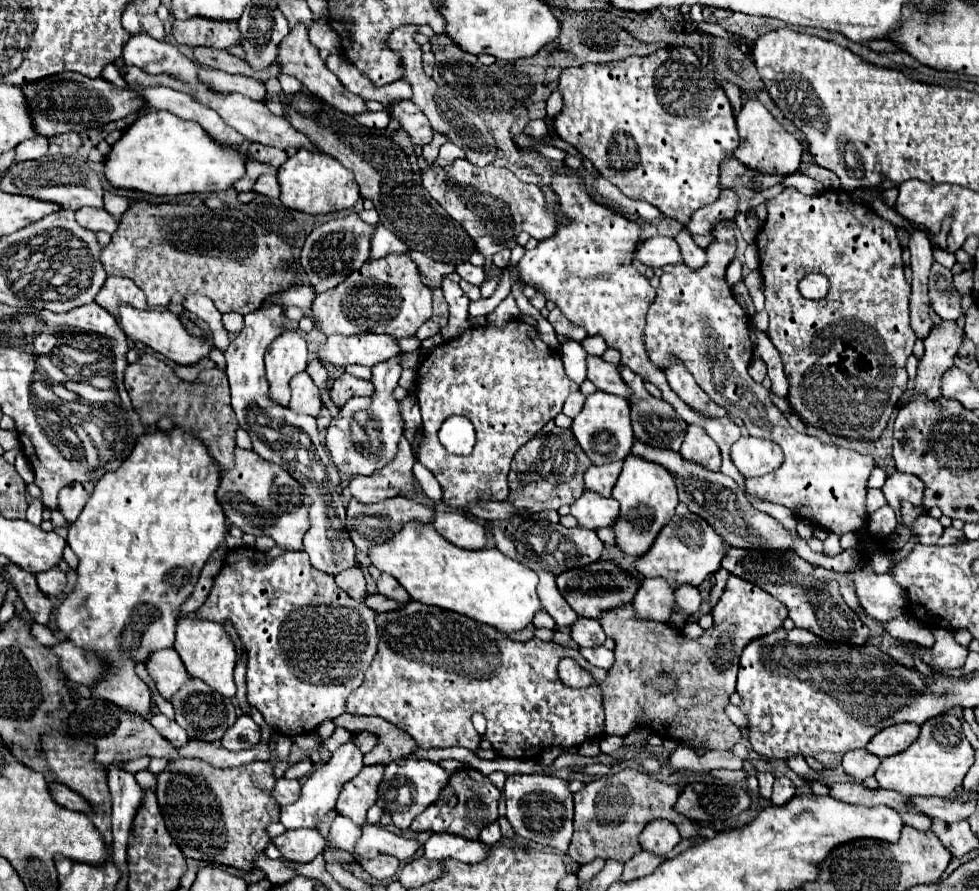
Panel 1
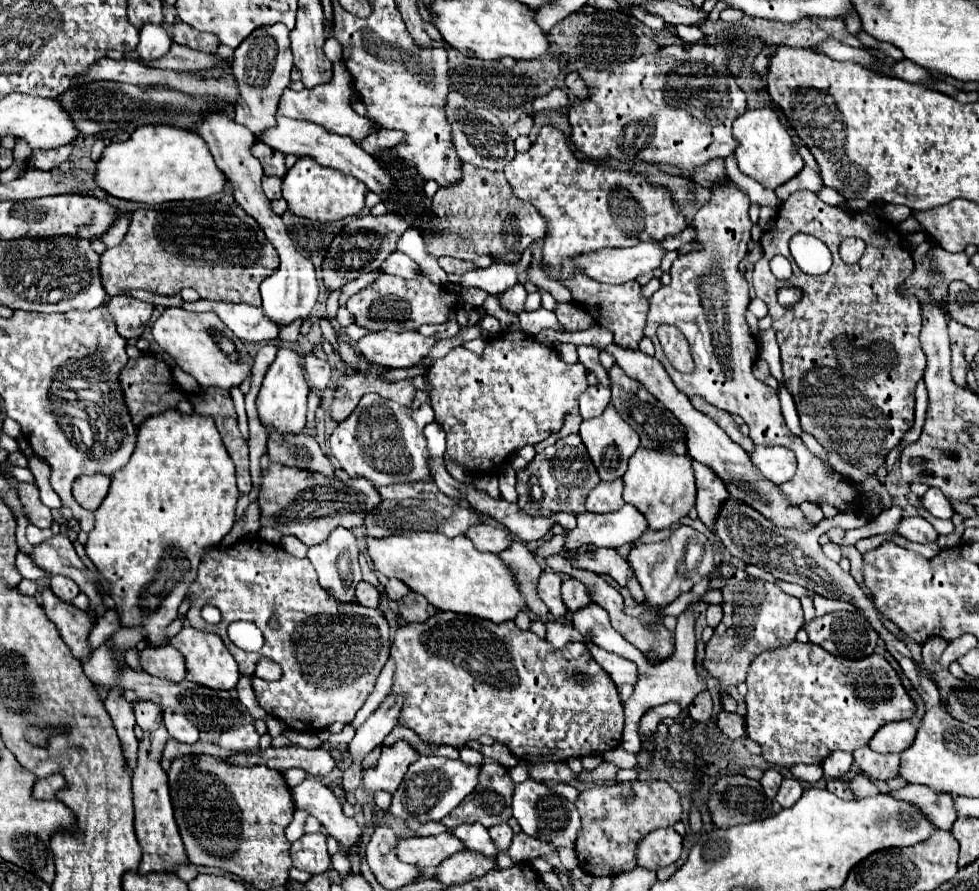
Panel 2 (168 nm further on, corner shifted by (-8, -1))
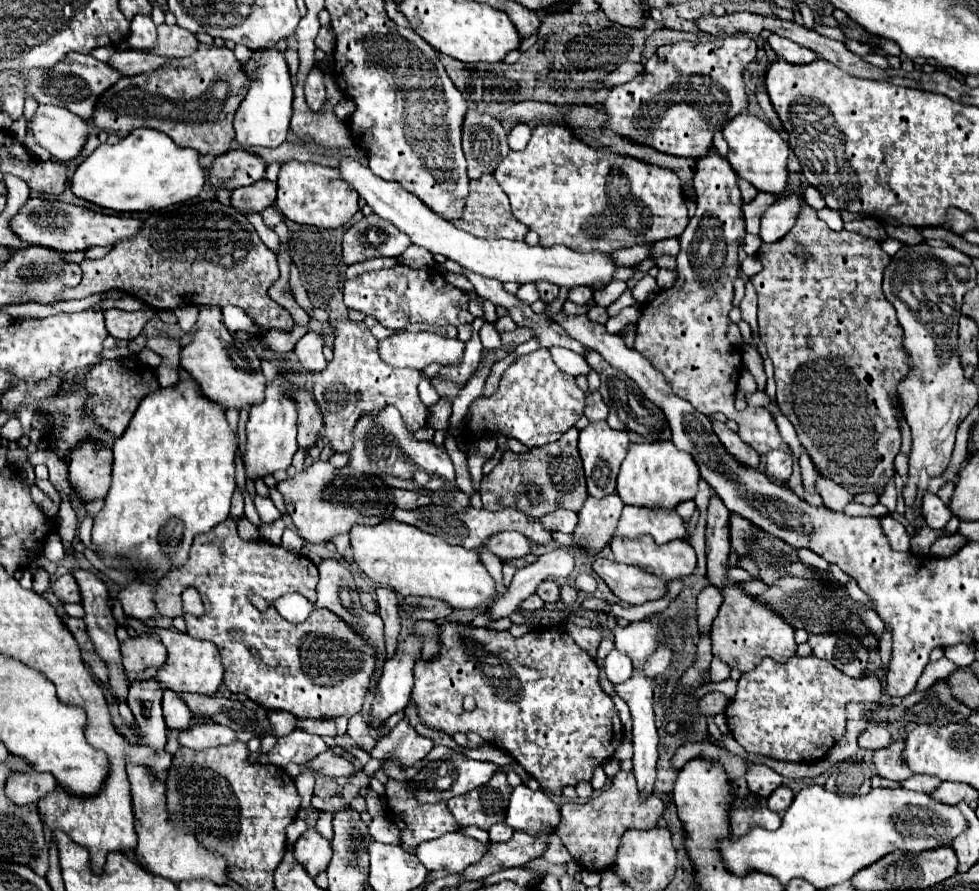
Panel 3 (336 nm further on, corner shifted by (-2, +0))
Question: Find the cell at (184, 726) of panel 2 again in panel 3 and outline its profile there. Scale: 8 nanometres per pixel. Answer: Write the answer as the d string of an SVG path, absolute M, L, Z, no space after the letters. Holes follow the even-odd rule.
M165 690L163 694L163 716L167 728L173 732L181 732L191 724L191 710L185 706L185 702L181 702L181 698L177 698L173 690Z

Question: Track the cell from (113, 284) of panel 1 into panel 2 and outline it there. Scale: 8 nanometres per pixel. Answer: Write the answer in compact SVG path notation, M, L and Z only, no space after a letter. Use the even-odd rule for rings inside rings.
M125 293L111 297L109 303L105 303L105 307L113 315L119 335L125 339L141 337L147 321L151 319L151 313L153 313L151 303L139 301L135 297L125 295Z

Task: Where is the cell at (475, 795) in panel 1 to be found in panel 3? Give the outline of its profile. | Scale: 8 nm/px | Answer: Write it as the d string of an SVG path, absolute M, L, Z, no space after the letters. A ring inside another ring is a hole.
M495 772L487 784L467 792L465 796L451 798L447 804L461 826L489 830L493 824L505 820L511 792L513 788L509 786L505 772Z

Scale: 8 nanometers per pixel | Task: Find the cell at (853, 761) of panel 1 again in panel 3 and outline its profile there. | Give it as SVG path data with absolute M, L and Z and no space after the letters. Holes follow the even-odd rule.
M897 740L897 742L891 742L887 748L881 748L875 752L873 764L883 778L903 782L913 776L909 766L905 766L903 750L905 750L905 740Z

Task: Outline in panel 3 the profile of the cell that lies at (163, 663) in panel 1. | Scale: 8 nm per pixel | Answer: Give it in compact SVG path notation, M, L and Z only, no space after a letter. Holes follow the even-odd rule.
M135 636L121 642L121 664L127 672L143 672L145 668L161 668L167 658L165 646L151 636Z

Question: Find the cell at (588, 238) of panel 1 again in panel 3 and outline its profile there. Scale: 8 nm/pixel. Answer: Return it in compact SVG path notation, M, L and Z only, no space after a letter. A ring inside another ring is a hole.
M561 122L537 124L531 130L531 140L529 140L527 148L521 152L511 150L503 158L501 166L495 170L493 176L499 182L499 186L503 188L503 192L509 196L515 218L539 234L541 246L563 244L567 248L627 248L627 246L637 246L637 244L651 244L651 242L657 242L663 238L677 238L683 234L685 226L689 224L687 206L685 206L685 198L683 198L683 190L681 190L681 180L677 178L677 174L673 174L673 170L665 170L665 168L641 162L637 158L621 158L621 154L613 154L611 150L593 150L591 146L585 146L585 142L581 142L581 138L577 138L577 134L573 134L573 130L569 130L569 126L561 126Z

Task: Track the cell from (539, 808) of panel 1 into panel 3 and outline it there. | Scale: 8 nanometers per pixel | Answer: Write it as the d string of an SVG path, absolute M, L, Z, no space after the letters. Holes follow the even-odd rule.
M521 784L511 792L511 802L505 822L513 830L523 830L535 836L539 832L555 828L559 820L561 814L557 804L543 790L533 792L525 784Z

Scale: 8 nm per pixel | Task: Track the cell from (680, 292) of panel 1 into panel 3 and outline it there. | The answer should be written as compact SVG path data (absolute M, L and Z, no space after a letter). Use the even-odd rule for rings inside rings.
M709 152L705 158L697 158L697 172L695 172L695 194L697 194L697 212L689 220L689 226L679 236L681 252L677 256L677 282L669 290L661 290L645 308L637 322L637 338L633 348L643 354L653 368L657 368L665 380L669 382L671 390L687 400L695 410L701 414L715 414L723 412L729 420L735 420L743 442L747 442L751 448L755 448L759 454L765 450L787 450L791 448L783 442L779 436L777 424L769 410L765 408L745 408L743 412L735 410L735 390L737 390L737 378L741 370L741 354L731 346L727 338L727 326L729 326L729 310L733 308L733 280L739 272L737 262L737 250L745 238L745 220L741 212L741 194L737 188L737 174L729 166L725 158L721 158L717 152Z

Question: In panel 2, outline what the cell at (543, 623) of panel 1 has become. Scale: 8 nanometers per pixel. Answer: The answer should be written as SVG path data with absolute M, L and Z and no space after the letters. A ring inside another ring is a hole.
M513 539L511 547L501 553L501 559L515 569L519 587L521 587L521 591L525 595L525 601L527 601L529 609L537 617L547 617L549 615L547 605L537 597L537 591L535 591L535 583L537 583L537 579L541 575L541 567L535 561L535 557L529 553L529 549L521 541Z

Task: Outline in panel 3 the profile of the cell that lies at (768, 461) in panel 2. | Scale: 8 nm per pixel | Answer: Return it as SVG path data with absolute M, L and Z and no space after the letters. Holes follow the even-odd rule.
M781 450L767 452L767 472L773 478L777 478L777 480L787 482L791 478L791 472L793 472L793 458L791 458L791 454L781 452Z

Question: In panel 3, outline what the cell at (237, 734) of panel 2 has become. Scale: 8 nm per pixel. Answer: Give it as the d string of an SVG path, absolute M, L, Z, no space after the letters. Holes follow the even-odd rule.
M205 722L205 724L193 724L187 730L179 732L179 744L193 748L193 750L205 750L211 746L219 744L229 744L235 738L235 732L229 730L227 726L215 724L215 722Z

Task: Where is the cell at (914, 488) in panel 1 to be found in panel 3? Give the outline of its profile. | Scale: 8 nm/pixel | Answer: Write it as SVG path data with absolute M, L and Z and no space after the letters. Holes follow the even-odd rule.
M925 494L923 498L923 516L929 528L933 530L943 530L945 524L951 520L949 508L939 500L937 494Z

